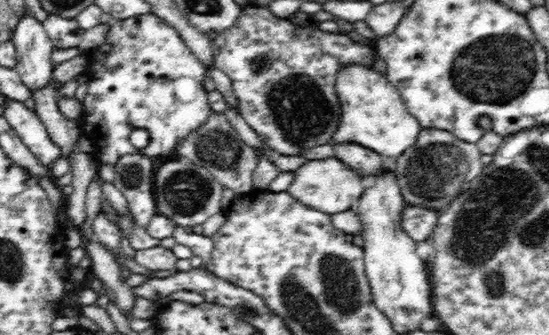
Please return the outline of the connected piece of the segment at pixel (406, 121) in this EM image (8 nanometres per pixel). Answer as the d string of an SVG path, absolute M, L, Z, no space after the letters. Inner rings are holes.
M347 65L336 71L334 81L340 108L341 123L327 144L351 142L379 152L382 156L397 159L409 149L421 133L421 125L411 115L401 99L401 94L386 76L377 72L372 66Z

